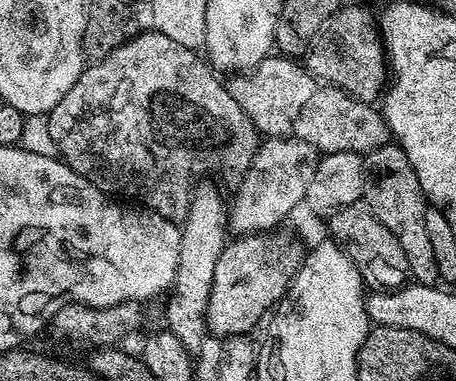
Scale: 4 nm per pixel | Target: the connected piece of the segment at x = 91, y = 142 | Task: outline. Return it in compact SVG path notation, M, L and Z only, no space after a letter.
M155 29L147 30L141 30L133 35L132 38L126 40L118 49L114 49L114 53L110 53L102 61L88 63L78 77L78 81L74 81L74 86L70 88L70 93L66 93L66 97L62 97L62 101L58 101L58 105L54 105L54 109L48 112L46 118L50 125L50 137L54 137L54 145L59 158L63 159L64 164L70 169L74 169L74 173L89 179L99 191L104 192L109 197L125 195L128 201L135 201L141 208L158 213L162 217L173 221L182 221L188 216L190 201L192 200L194 190L192 175L215 177L221 184L240 184L244 179L244 174L252 167L254 157L260 149L262 136L250 121L250 117L242 109L242 105L238 105L238 101L234 101L234 97L230 97L228 88L222 82L221 76L201 56L200 60L196 56L198 54L195 50L179 44L173 38L164 36L160 31Z

